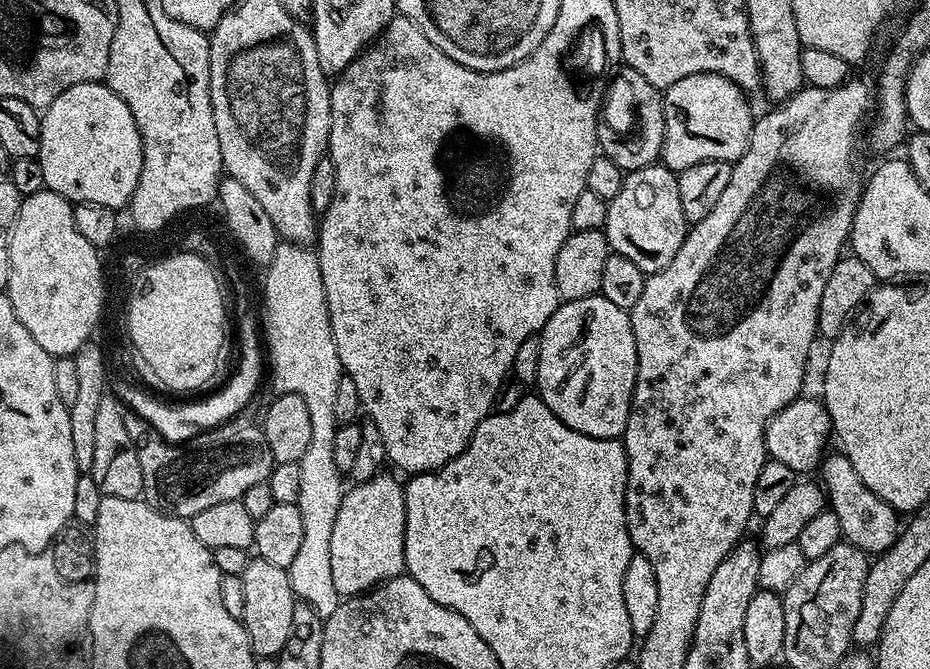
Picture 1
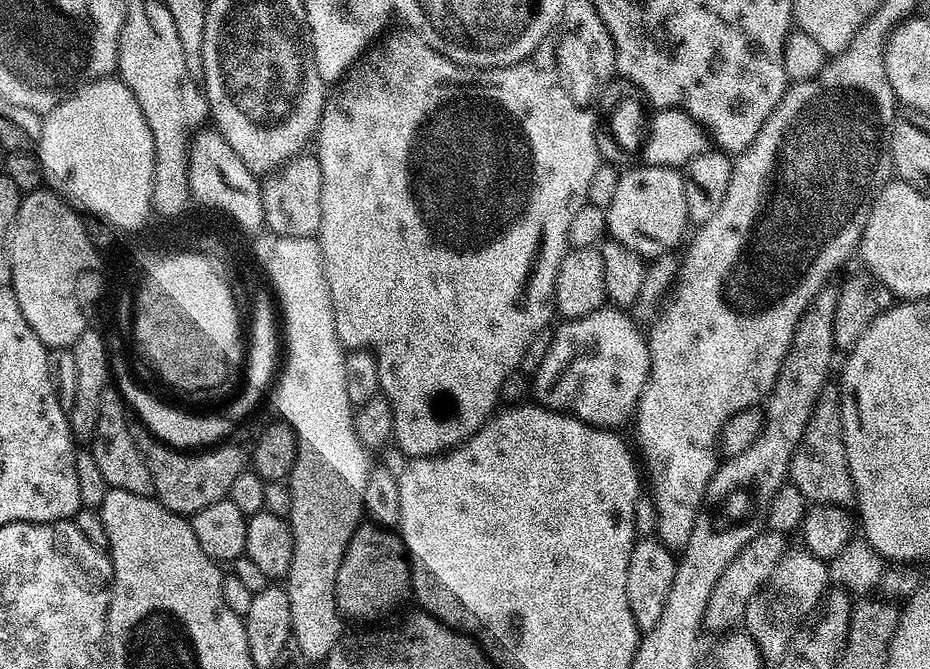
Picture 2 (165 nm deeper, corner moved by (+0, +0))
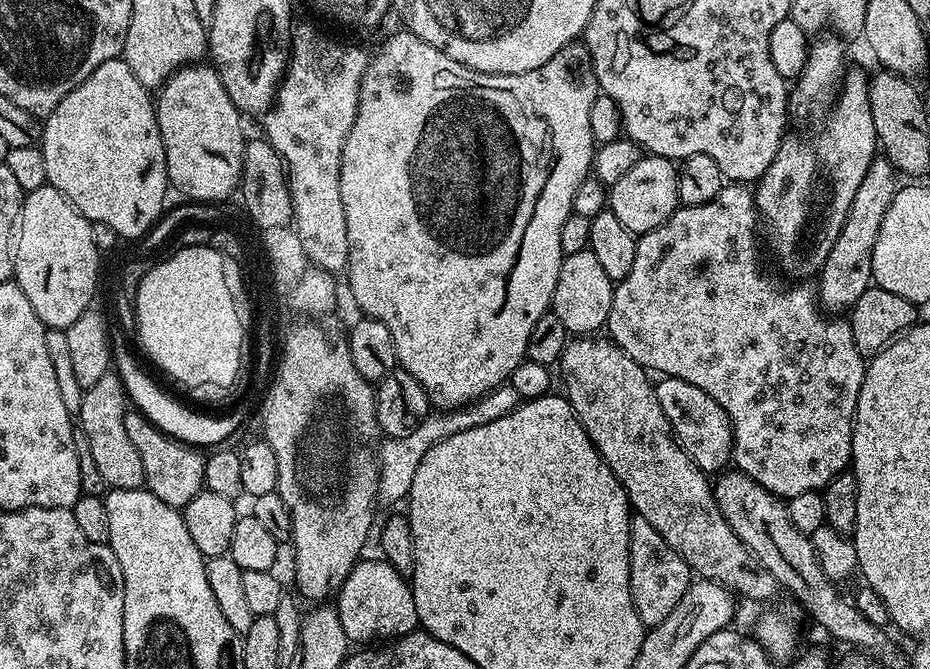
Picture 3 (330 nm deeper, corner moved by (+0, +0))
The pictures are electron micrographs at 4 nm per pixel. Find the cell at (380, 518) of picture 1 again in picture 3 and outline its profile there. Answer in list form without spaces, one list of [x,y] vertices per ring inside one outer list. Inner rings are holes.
[[[375,559],[357,562],[334,596],[334,607],[349,642],[391,642],[417,631],[420,623],[411,583],[384,559]]]

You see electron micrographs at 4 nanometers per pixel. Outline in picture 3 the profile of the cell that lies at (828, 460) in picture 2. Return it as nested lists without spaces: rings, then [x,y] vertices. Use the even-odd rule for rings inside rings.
[[[740,182],[725,183],[724,189],[720,191],[710,202],[702,202],[702,206],[681,206],[677,208],[675,214],[666,222],[662,222],[662,226],[658,226],[654,230],[643,233],[637,239],[636,249],[634,250],[634,266],[630,266],[630,274],[626,274],[624,280],[619,281],[612,289],[612,301],[610,302],[610,314],[608,315],[608,323],[606,325],[607,335],[613,344],[618,345],[623,352],[630,354],[630,358],[634,358],[634,362],[638,362],[649,373],[659,374],[661,377],[677,376],[686,382],[690,382],[694,386],[698,386],[698,390],[706,390],[706,394],[710,394],[710,398],[714,398],[714,402],[718,402],[718,406],[722,406],[722,410],[726,410],[726,414],[732,423],[732,459],[731,463],[735,465],[739,471],[745,472],[751,480],[758,482],[764,489],[771,492],[774,496],[787,498],[789,496],[797,496],[798,494],[806,494],[807,492],[820,492],[828,483],[830,478],[834,478],[839,472],[845,471],[849,467],[852,459],[852,423],[856,417],[856,403],[858,402],[858,390],[862,390],[862,378],[864,377],[864,369],[866,367],[866,357],[858,350],[858,346],[854,346],[854,330],[851,323],[847,319],[841,318],[836,314],[825,314],[820,306],[818,292],[815,287],[807,288],[807,283],[792,282],[789,288],[779,288],[772,280],[767,280],[760,273],[760,252],[756,249],[756,224],[758,228],[758,213],[756,211],[756,198],[751,187],[745,186]]]

